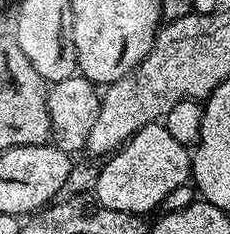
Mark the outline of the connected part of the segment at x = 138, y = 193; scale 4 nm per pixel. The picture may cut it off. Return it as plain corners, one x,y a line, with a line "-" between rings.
161,122
140,129
103,163
106,164
98,175
97,202
113,211
129,211
131,215
142,215
160,206
192,175
192,155
187,144
176,141

